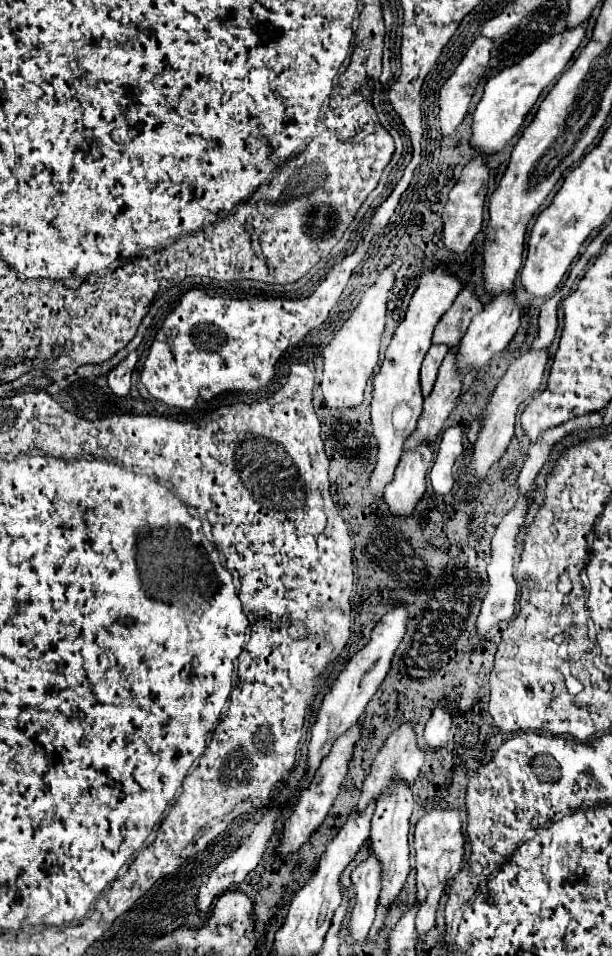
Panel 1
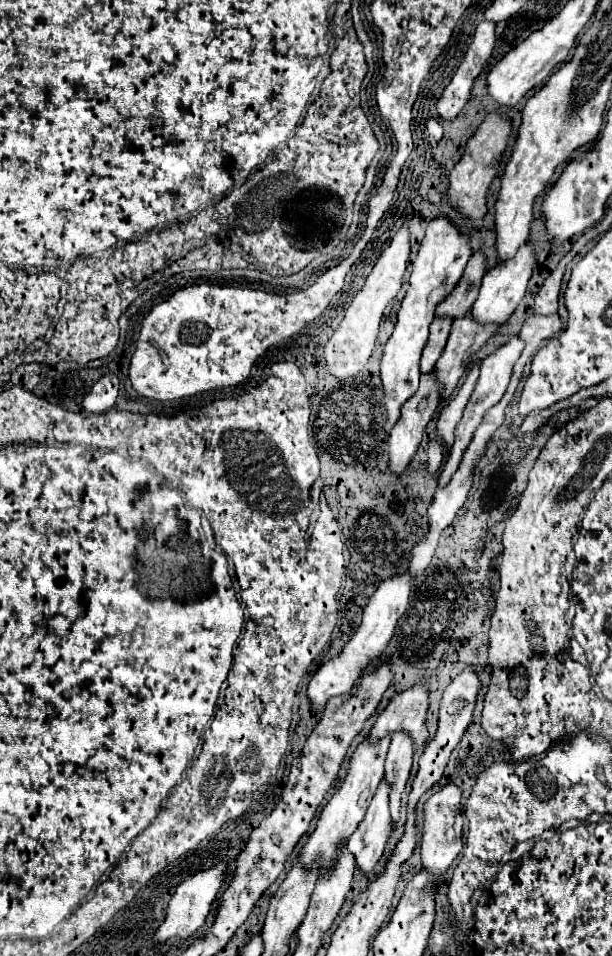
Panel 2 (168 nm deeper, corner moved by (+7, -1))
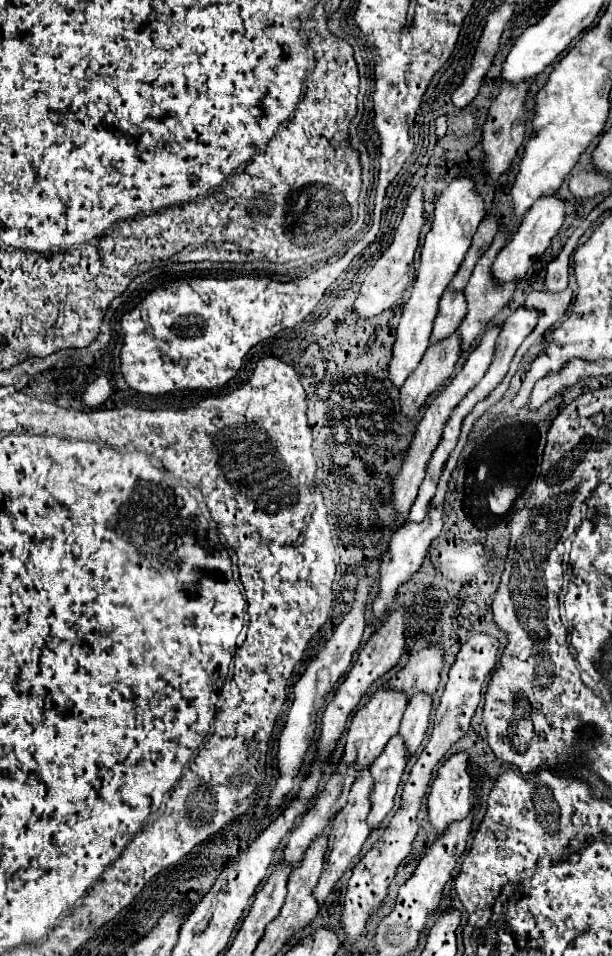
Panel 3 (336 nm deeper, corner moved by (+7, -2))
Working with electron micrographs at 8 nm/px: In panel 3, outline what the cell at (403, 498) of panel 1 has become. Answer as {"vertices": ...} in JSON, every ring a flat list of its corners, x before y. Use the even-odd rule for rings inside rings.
{"vertices":[[454,332,444,340,428,346,418,368,406,378,406,384,402,384,400,388,402,412,406,416,414,416,418,408,424,406,426,398,446,384,446,380,454,372,456,360,460,358,460,344,462,336]]}

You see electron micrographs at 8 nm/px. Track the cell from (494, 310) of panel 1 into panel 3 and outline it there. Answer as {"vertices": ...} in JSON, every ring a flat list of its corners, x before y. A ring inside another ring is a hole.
{"vertices":[[558,192,550,194,550,196,542,196,542,200,534,202,534,206,530,208,530,212,524,216,518,232,512,236,512,240,498,252,492,270,494,270,494,278,498,282,520,282,528,268,536,262,536,258,540,254,544,254,544,250,550,246,550,240,558,234,560,226,564,224,564,216,566,216,566,202,558,196]]}

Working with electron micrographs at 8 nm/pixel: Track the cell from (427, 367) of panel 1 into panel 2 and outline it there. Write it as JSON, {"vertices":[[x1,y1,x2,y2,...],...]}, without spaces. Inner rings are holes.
{"vertices":[[434,319,432,321,432,325,430,325,430,337,428,337,428,343,426,343,422,359,420,359,420,371,422,373,432,371,436,359,442,355,444,345,448,341,450,325,452,325,452,319,448,319,448,321,446,319]]}

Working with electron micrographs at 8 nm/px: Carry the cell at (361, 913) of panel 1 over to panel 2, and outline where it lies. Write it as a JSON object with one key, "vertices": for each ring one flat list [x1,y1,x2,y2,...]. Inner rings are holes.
{"vertices":[[382,781,374,799,366,811,364,821,358,825,354,835,348,839,348,851,356,859,356,867,362,873,372,873,384,855,384,847,390,833,390,811,388,811,388,785]]}

